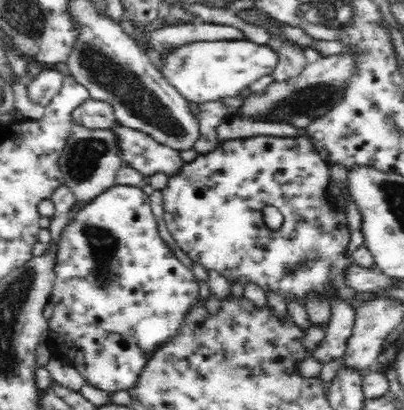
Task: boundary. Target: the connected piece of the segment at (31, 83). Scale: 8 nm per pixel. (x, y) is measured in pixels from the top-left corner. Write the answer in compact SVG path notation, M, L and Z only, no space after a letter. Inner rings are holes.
M62 66L42 70L35 78L26 81L27 92L31 100L47 106L51 99L61 90L67 72Z

